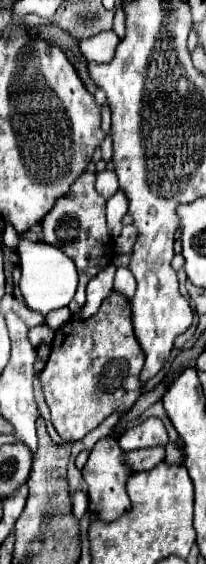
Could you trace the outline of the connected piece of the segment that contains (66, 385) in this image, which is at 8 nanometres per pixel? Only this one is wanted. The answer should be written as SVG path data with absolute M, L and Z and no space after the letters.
M112 291L96 315L80 323L68 321L56 331L40 381L52 413L52 425L64 441L82 439L108 415L128 411L142 395L138 375L144 367L144 353L134 337L130 315L128 299Z

